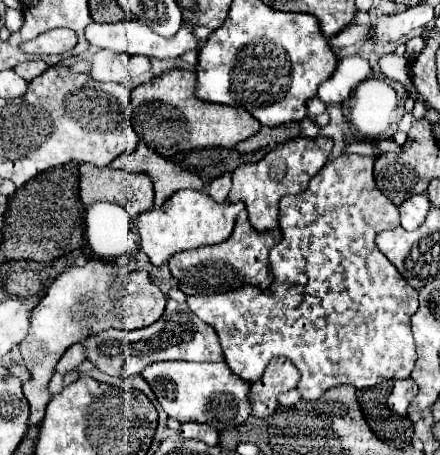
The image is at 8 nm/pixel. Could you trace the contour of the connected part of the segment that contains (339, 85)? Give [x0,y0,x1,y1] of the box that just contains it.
[318,55,372,103]

